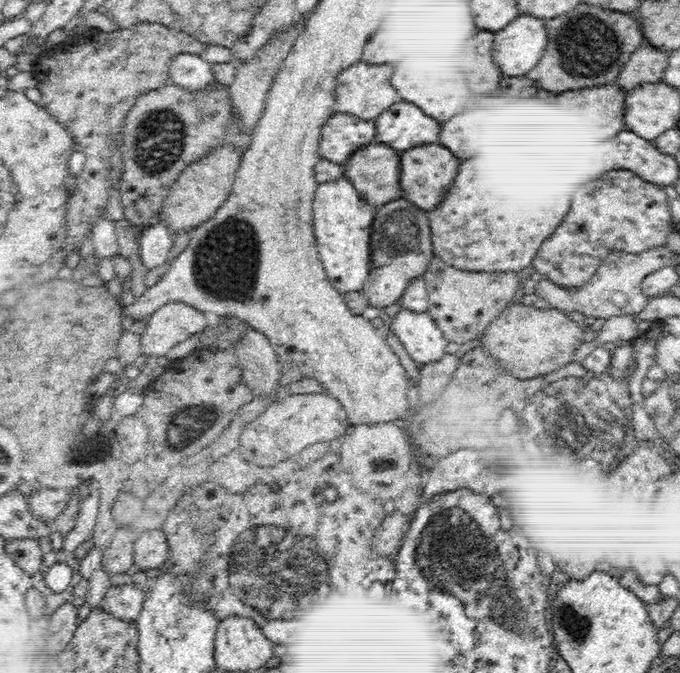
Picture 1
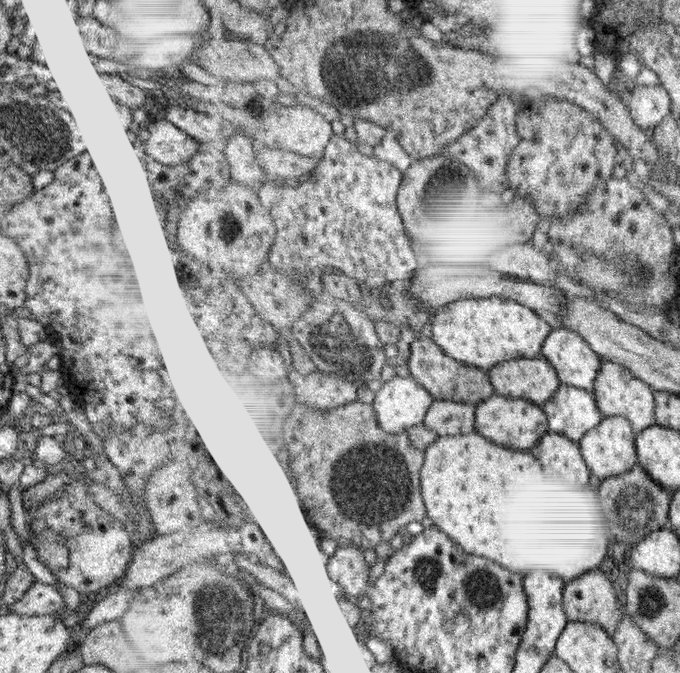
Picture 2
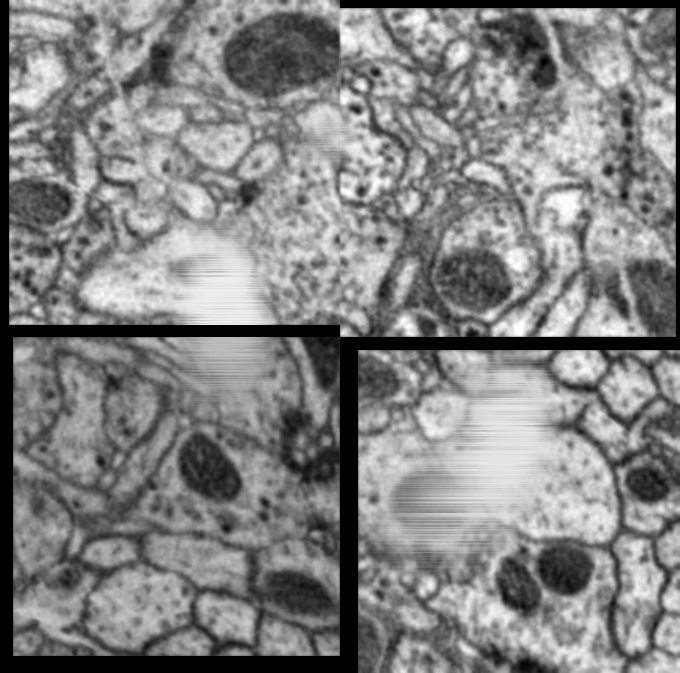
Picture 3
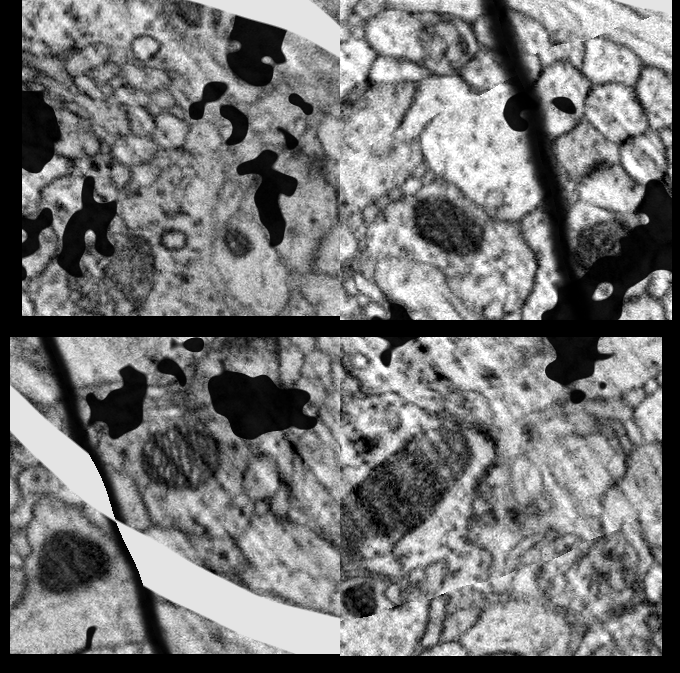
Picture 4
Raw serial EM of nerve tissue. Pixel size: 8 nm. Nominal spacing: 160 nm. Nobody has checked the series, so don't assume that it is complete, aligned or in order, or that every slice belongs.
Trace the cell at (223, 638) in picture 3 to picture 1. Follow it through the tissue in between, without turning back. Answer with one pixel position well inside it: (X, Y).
(343, 131)

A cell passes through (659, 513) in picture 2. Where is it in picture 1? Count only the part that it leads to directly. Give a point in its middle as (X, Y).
(476, 56)

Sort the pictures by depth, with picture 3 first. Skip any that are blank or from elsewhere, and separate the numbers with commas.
3, 2, 4, 1

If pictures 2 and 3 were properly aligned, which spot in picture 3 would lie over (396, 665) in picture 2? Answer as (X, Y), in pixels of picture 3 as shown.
(505, 668)

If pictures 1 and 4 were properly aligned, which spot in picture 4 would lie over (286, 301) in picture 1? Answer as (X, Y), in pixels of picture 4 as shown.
(34, 620)

